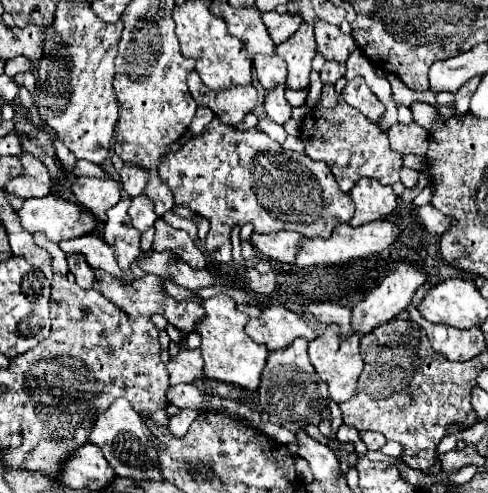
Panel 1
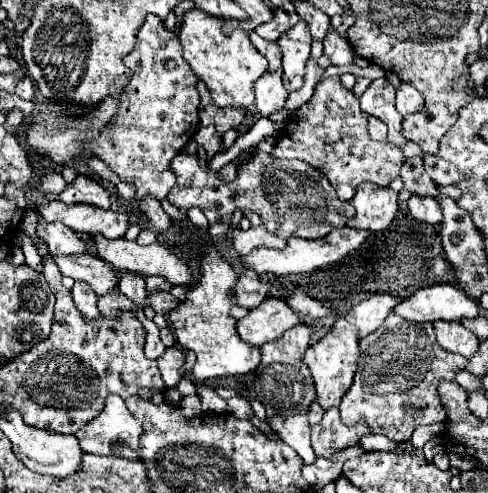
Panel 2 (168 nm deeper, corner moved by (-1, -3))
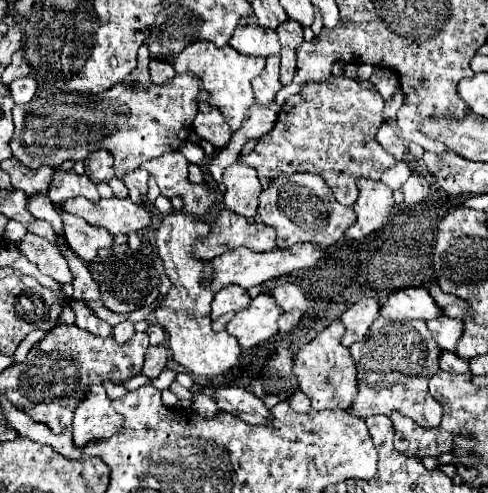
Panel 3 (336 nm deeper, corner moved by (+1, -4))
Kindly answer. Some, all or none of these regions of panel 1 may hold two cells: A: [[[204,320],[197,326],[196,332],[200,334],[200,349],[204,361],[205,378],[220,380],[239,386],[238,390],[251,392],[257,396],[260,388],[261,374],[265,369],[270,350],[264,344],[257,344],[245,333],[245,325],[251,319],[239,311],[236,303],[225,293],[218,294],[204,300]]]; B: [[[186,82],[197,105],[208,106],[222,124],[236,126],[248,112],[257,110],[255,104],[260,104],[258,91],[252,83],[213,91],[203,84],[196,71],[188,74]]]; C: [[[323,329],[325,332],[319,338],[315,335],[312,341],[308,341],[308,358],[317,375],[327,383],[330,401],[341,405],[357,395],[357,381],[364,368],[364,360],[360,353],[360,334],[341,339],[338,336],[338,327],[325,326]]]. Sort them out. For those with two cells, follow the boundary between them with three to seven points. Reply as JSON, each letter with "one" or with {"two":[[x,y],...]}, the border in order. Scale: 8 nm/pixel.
{"A":"one","B":"one","C":"one"}

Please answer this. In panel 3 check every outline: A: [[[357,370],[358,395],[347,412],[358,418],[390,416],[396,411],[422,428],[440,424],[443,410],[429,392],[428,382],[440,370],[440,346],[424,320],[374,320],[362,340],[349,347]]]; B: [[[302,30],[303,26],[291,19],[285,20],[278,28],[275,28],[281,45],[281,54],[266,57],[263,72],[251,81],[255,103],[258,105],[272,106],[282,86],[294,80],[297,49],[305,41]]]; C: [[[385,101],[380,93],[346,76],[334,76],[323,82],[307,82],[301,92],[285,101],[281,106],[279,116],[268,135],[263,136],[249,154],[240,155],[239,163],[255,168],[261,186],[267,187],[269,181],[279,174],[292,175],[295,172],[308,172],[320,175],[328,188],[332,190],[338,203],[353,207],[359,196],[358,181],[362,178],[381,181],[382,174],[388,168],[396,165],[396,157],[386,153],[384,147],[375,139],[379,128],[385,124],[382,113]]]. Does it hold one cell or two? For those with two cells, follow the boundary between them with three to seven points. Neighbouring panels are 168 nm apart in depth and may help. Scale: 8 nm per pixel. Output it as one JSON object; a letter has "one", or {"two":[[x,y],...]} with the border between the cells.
{"A":"one","B":{"two":[[279,55],[279,81],[282,85]]},"C":"one"}

